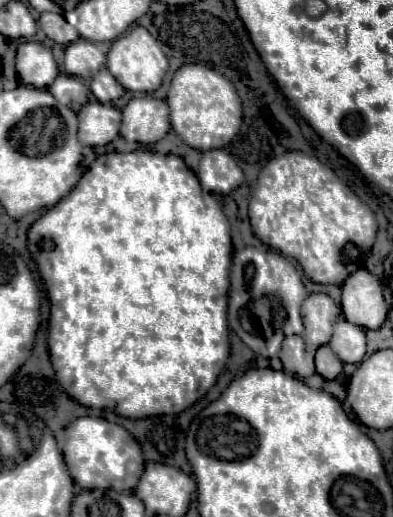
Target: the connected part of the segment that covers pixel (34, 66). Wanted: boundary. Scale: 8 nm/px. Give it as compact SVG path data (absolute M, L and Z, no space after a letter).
M23 42L17 48L17 72L25 86L47 88L59 74L49 48L39 42Z

